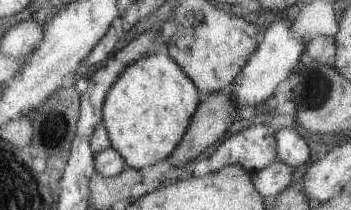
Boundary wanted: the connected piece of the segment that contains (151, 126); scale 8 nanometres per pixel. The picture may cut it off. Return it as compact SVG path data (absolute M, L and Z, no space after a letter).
M150 54L144 58L140 56L119 73L104 97L100 124L106 129L109 147L122 157L125 166L144 170L172 154L198 106L197 88L184 71L167 54Z

